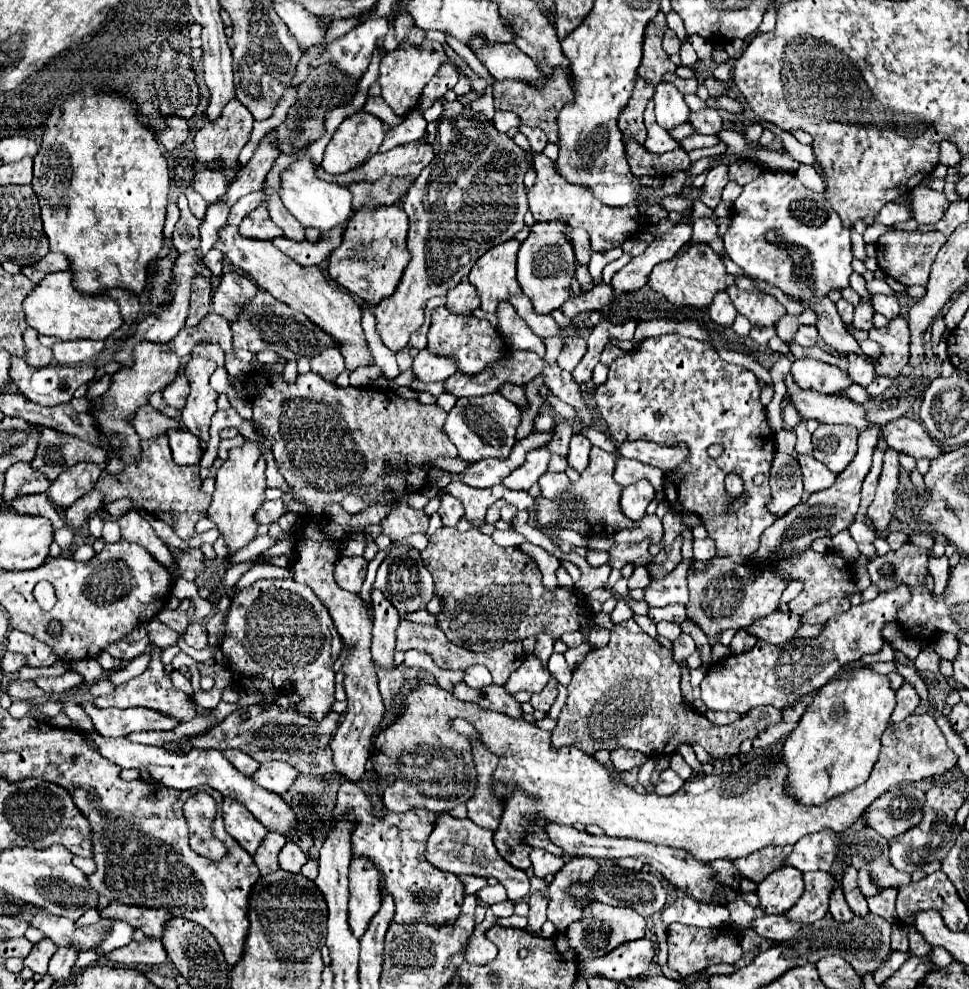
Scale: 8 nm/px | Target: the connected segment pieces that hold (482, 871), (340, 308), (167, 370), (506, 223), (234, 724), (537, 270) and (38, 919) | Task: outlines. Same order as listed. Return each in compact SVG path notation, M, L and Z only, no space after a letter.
M440 813L436 829L432 831L432 837L428 837L428 845L424 851L424 857L430 865L434 865L440 871L448 871L454 875L480 875L480 877L496 877L500 885L504 885L510 901L520 901L528 897L530 891L530 879L524 871L512 869L500 853L496 853L496 847L492 843L492 831L482 829L474 825L470 819L454 819L448 813Z
M224 223L218 231L218 241L214 245L218 251L222 251L224 257L230 259L232 265L240 267L246 271L252 281L268 291L274 299L286 303L290 309L304 313L316 327L320 327L324 333L328 333L334 343L338 345L346 369L352 373L358 367L370 367L372 365L372 353L368 351L368 343L364 339L360 319L362 319L362 309L356 305L354 297L346 291L342 291L336 285L330 285L326 277L322 275L318 265L302 267L296 261L292 261L288 255L280 253L272 245L272 241L256 241L240 235L240 229L234 225Z
M142 341L140 345L136 345L136 353L134 353L134 361L136 363L134 363L134 367L132 369L124 369L122 367L116 375L112 375L112 385L102 395L104 409L102 411L92 411L94 417L98 419L98 425L100 425L100 431L102 431L104 441L110 441L112 437L120 437L120 441L124 441L124 447L120 449L122 461L118 461L112 455L112 447L106 445L106 451L108 451L106 469L112 471L112 473L118 473L120 469L124 469L124 465L136 461L136 457L140 455L140 445L138 445L140 437L138 437L136 431L132 431L132 425L128 423L128 415L132 415L140 405L146 405L148 403L148 397L154 391L162 391L178 375L176 371L178 371L178 365L180 365L180 357L174 355L174 353L168 353L164 347L166 345L154 345L150 341Z
M444 101L444 113L438 121L438 143L440 149L436 153L434 163L428 165L416 179L416 185L408 191L408 197L402 205L410 219L408 231L408 251L412 253L412 261L404 271L404 277L396 289L396 293L376 305L372 311L376 315L376 333L382 343L398 353L408 345L410 335L424 323L424 307L432 297L440 297L456 287L464 273L468 275L472 265L480 255L484 255L492 245L500 245L516 237L524 227L524 215L528 211L524 175L528 171L528 161L524 157L522 147L518 147L506 133L500 133L496 127L490 127L486 117L476 111L468 111L460 105L460 101Z
M250 705L228 715L220 725L216 725L216 729L210 729L200 737L192 737L192 743L198 749L240 749L260 763L278 759L296 765L296 769L300 769L300 773L304 775L330 777L336 775L330 741L338 725L340 715L334 711L330 711L324 719L316 721L308 715L298 713L296 709L282 709L278 705Z
M548 221L548 223L534 223L530 229L528 239L522 243L518 253L518 283L522 293L534 305L538 315L548 315L558 309L568 299L570 281L574 277L574 249L566 239L566 225L562 221Z
M40 909L34 915L32 925L36 929L40 929L48 939L52 939L58 947L74 947L78 951L86 951L86 949L98 949L100 947L100 943L106 939L106 935L112 927L112 921L100 919L96 925L76 927L74 921Z

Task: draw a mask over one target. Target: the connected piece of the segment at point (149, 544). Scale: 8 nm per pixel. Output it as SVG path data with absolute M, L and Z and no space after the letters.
M130 511L130 513L126 513L124 517L118 519L118 525L120 525L122 539L142 545L160 565L164 565L170 571L172 583L178 579L176 571L174 571L174 561L172 561L170 549L166 547L166 543L162 539L156 537L154 529L150 527L150 523L146 519L142 519L138 513Z

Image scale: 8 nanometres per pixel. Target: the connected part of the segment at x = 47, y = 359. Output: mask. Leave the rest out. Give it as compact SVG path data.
M26 329L24 331L24 345L26 345L26 363L34 365L34 367L44 367L52 363L52 349L44 347L38 341L38 333L34 329Z

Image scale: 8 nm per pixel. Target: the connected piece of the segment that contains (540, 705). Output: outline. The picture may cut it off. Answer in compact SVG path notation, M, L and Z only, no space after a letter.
M552 677L552 681L548 681L548 685L544 687L542 693L532 695L530 705L532 705L534 709L540 709L540 711L548 713L550 707L552 707L552 703L554 703L554 699L556 699L556 695L558 695L558 691L556 691L556 683L558 683L558 681Z

